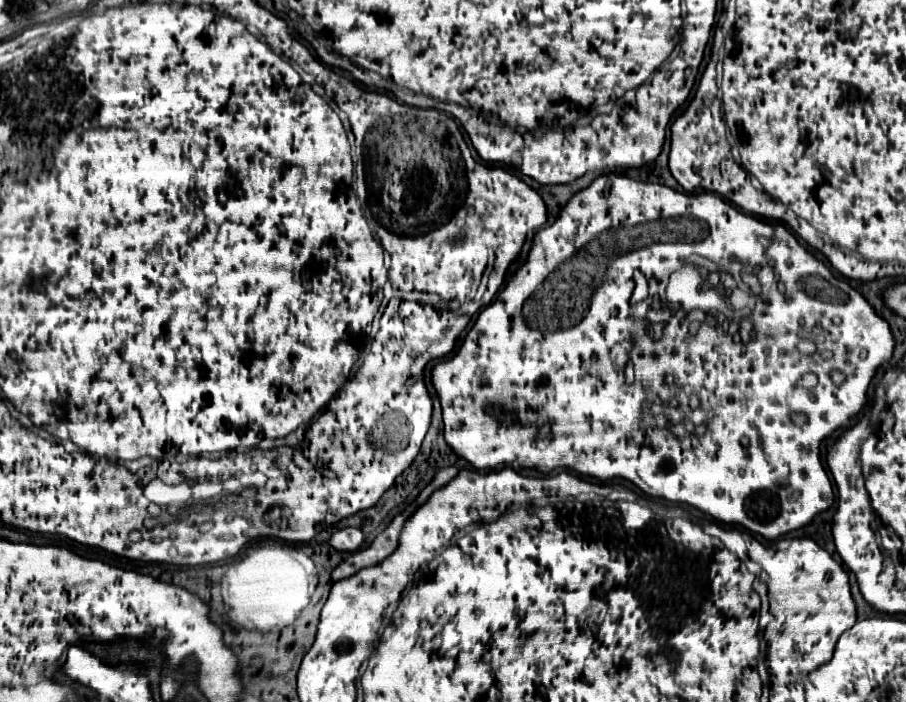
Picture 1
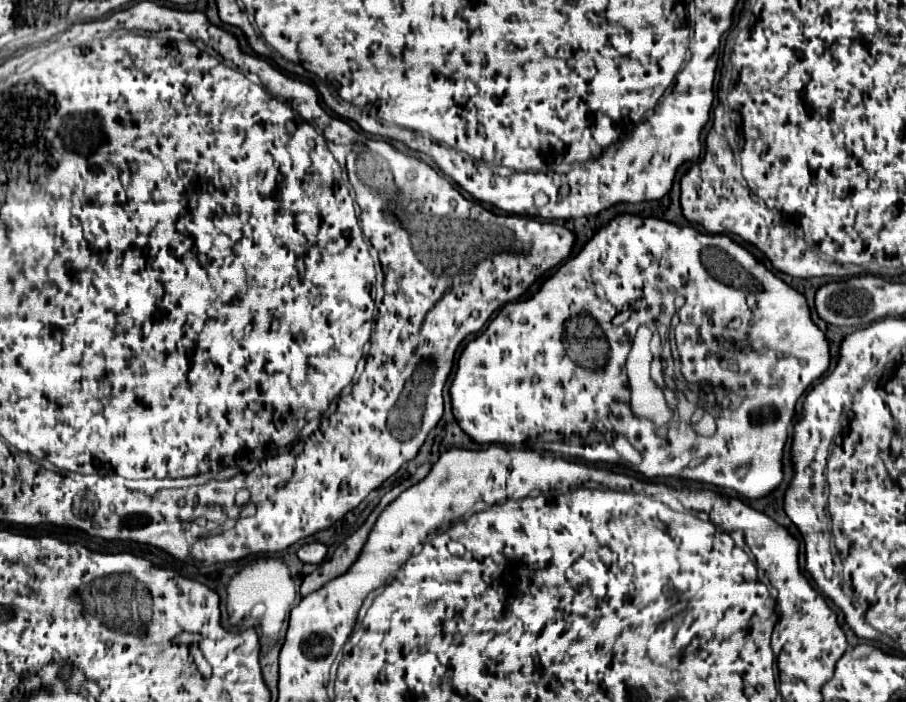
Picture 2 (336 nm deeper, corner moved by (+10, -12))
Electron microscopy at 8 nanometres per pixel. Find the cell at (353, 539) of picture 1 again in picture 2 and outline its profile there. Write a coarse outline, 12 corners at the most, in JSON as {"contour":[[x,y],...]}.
{"contour":[[309,542],[299,548],[297,556],[307,564],[321,564],[327,546]]}

